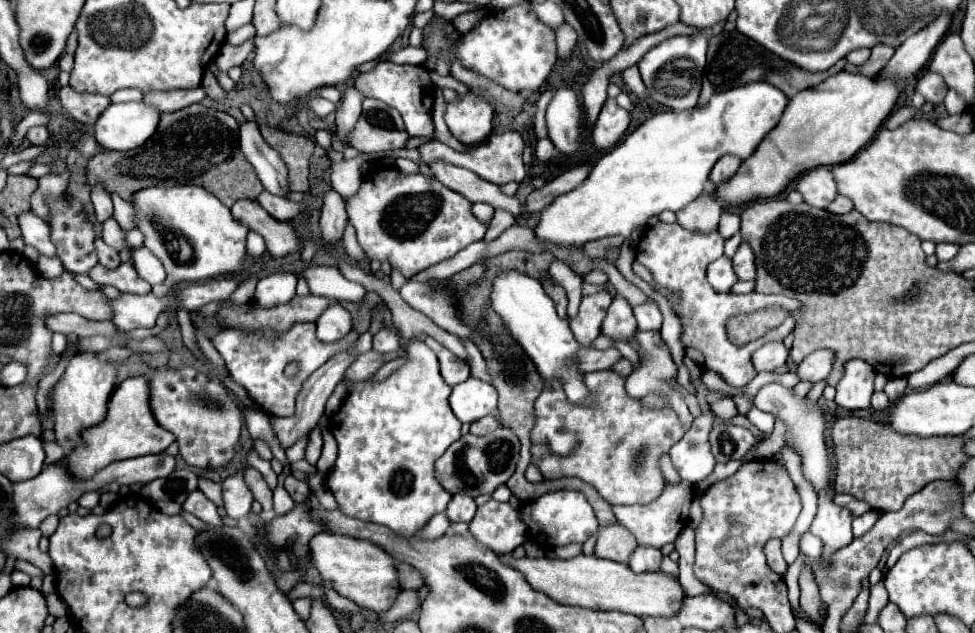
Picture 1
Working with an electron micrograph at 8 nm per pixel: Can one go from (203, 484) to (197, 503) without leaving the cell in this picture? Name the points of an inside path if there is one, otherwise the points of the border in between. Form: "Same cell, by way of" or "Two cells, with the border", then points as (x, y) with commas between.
Two cells, with the border (198, 489), (202, 491), (202, 493), (204, 493), (204, 495), (206, 495), (206, 497), (210, 499), (212, 503), (215, 503), (215, 506), (218, 508)

